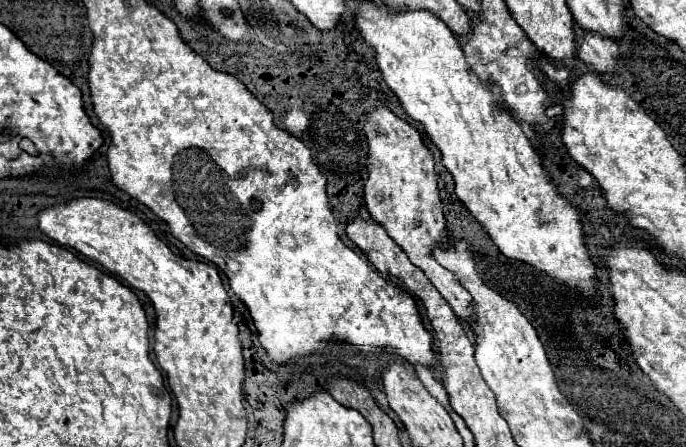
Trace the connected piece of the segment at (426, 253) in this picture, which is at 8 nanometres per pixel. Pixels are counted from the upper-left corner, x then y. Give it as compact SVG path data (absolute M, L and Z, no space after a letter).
M387 107L371 111L363 131L369 143L369 179L365 185L365 207L369 215L407 253L411 263L429 277L437 291L449 301L457 319L473 325L477 317L471 307L471 295L465 293L461 283L457 283L457 277L441 267L433 257L433 249L441 247L447 235L431 151L425 147L419 131L407 121L395 117Z

